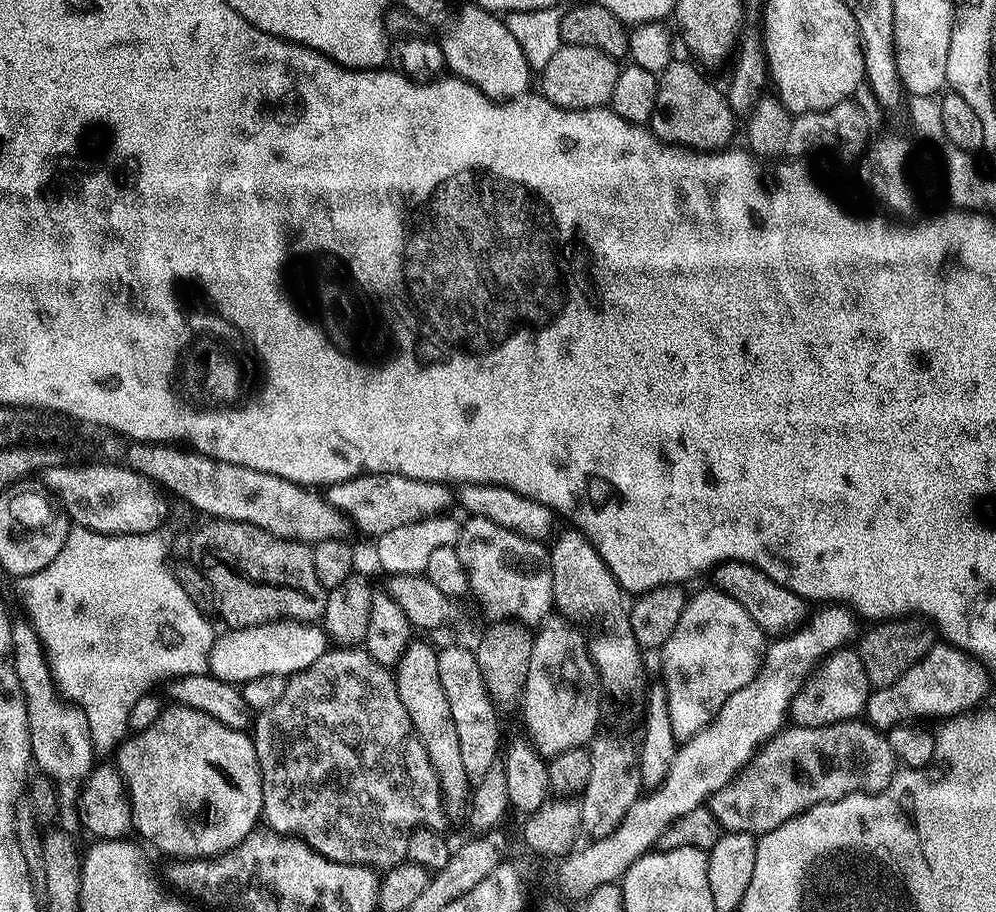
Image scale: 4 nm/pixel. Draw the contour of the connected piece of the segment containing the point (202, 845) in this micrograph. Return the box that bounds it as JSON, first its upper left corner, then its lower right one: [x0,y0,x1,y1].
[114,703,264,858]

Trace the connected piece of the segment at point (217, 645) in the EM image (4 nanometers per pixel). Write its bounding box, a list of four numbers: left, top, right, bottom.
[208,620,326,686]

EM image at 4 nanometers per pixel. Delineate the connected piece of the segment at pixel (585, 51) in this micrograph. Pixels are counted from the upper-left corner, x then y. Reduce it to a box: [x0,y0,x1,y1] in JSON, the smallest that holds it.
[538,43,621,110]

